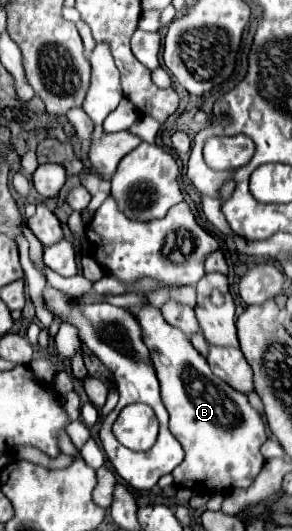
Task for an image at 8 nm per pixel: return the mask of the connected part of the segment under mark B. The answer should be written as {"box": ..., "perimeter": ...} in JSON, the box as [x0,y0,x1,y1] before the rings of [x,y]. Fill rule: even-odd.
{"box":[129,300,267,492],"perimeter":[[[143,300],[141,306],[131,306],[129,312],[137,318],[137,322],[141,326],[143,342],[149,348],[151,360],[155,364],[155,372],[157,372],[157,378],[161,384],[161,398],[171,416],[169,428],[185,450],[183,462],[173,470],[175,484],[177,486],[181,484],[183,488],[189,488],[193,492],[199,492],[199,490],[227,492],[229,488],[251,486],[255,476],[261,472],[261,464],[265,462],[259,448],[267,440],[267,434],[265,434],[265,422],[261,420],[259,412],[249,404],[245,394],[231,390],[231,386],[227,386],[221,378],[215,378],[215,374],[211,374],[207,360],[191,346],[189,338],[181,330],[177,330],[175,326],[171,326],[163,320],[159,308],[149,306]]]}

